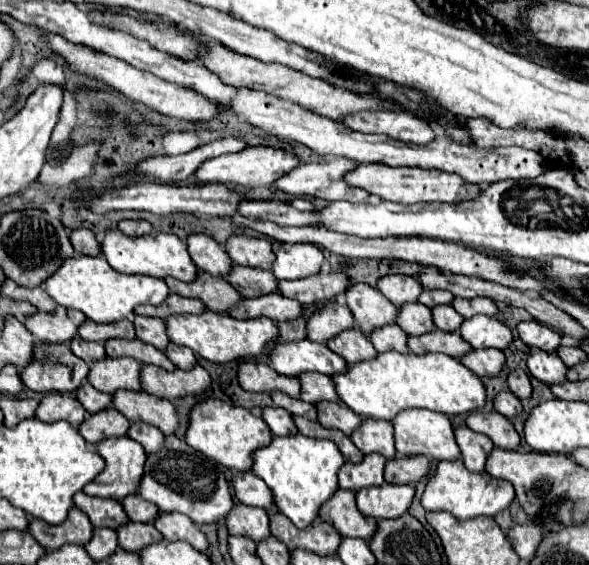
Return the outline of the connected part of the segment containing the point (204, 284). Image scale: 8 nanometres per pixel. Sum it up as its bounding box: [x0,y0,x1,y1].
[165,272,243,312]

